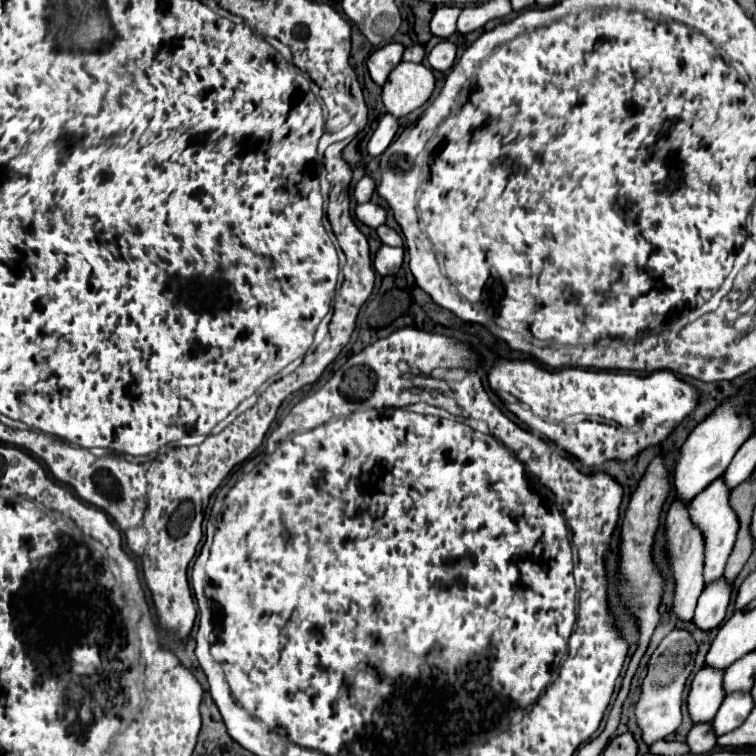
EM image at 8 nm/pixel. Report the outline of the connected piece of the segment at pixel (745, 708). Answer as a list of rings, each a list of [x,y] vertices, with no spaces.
[[[734,692],[732,696],[726,696],[716,718],[712,720],[712,732],[716,736],[722,736],[738,728],[748,718],[752,708],[754,708],[754,700],[750,692]]]

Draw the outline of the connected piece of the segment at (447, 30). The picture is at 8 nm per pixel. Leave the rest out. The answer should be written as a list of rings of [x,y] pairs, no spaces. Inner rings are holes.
[[[442,6],[434,12],[432,22],[430,22],[430,30],[434,36],[440,38],[448,38],[456,32],[456,20],[458,20],[460,8],[458,6]]]

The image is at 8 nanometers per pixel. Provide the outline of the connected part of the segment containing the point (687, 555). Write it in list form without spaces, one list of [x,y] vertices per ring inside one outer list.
[[[676,500],[666,516],[666,532],[668,532],[668,556],[672,560],[672,570],[676,578],[676,598],[672,610],[680,620],[690,620],[696,610],[696,600],[704,590],[704,538],[700,536],[700,528],[692,524],[692,516],[688,516],[690,502]]]

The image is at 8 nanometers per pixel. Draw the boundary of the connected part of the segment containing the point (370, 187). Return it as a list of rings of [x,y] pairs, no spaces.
[[[364,176],[364,178],[356,184],[354,198],[356,198],[358,204],[360,204],[360,202],[368,202],[374,192],[376,192],[376,182],[374,182],[370,176]]]

